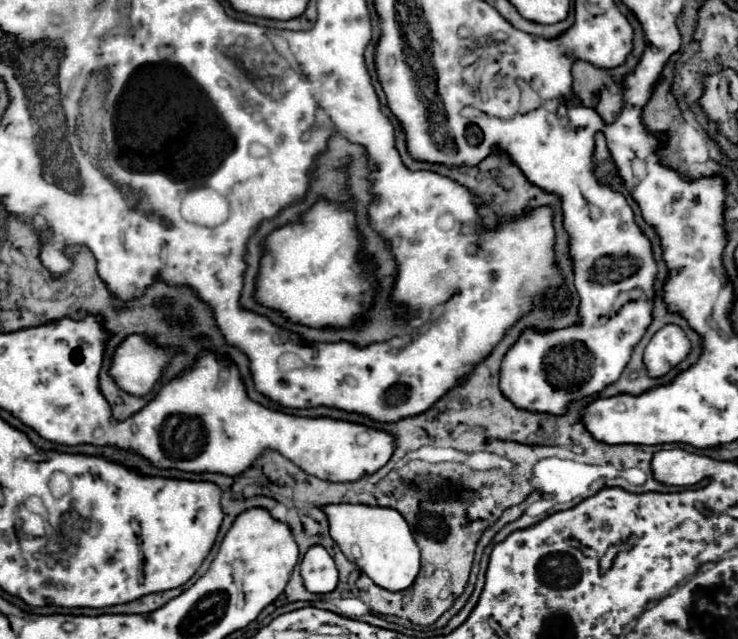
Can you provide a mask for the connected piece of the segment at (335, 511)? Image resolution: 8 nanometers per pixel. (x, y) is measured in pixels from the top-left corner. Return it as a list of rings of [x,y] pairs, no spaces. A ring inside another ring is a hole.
[[[341,503],[341,505],[327,505],[325,513],[329,517],[329,533],[333,541],[339,545],[339,549],[345,553],[347,559],[355,561],[357,567],[365,575],[369,575],[373,583],[377,583],[379,587],[387,591],[403,591],[411,587],[411,583],[415,581],[419,573],[419,547],[415,543],[415,537],[411,535],[407,521],[403,519],[403,515],[399,515],[399,511],[391,507],[379,507],[379,505],[371,507],[371,505],[343,505]]]

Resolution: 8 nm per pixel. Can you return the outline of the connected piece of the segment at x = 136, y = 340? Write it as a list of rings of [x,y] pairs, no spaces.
[[[131,335],[115,353],[111,375],[123,391],[133,395],[147,395],[157,383],[163,365],[167,365],[171,351],[157,349],[139,335]]]

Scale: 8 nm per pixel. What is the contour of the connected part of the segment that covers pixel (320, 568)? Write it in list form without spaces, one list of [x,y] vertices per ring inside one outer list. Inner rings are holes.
[[[311,547],[301,561],[301,577],[311,593],[331,593],[337,587],[337,567],[331,555],[321,547]]]

